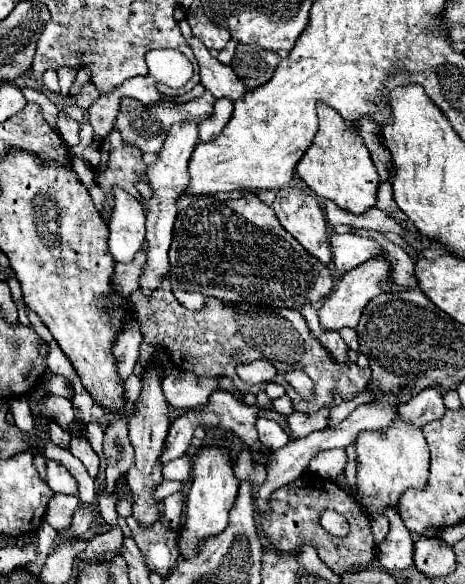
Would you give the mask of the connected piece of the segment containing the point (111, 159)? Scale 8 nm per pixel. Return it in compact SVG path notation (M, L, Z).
M117 128L103 140L101 146L101 166L97 168L97 184L107 194L107 210L105 220L111 216L113 198L109 196L111 186L121 186L125 192L141 200L141 194L135 190L135 182L145 182L145 162L141 158L141 150L121 138Z

